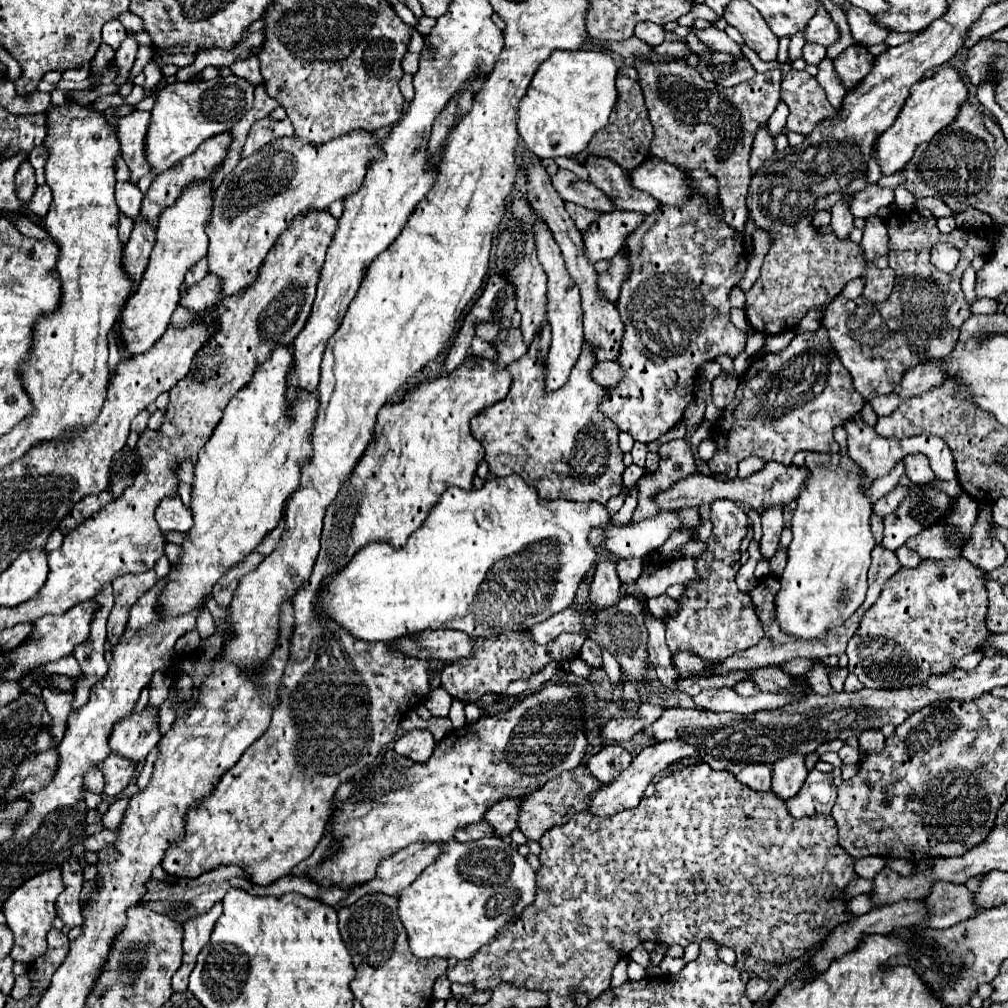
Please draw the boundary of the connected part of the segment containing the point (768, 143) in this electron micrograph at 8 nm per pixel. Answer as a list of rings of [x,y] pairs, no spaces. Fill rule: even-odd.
[[[760,129],[750,155],[750,171],[756,173],[764,165],[764,161],[770,159],[772,155],[774,155],[774,137],[768,133],[768,129]]]

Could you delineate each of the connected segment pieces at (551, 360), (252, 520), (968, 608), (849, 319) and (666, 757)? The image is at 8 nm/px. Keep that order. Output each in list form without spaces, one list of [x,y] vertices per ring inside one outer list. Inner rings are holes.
[[[542,217],[534,223],[532,235],[536,239],[536,251],[538,251],[538,259],[548,275],[548,323],[552,327],[552,345],[548,351],[548,359],[546,359],[546,389],[554,391],[558,387],[562,387],[570,375],[570,369],[574,367],[578,355],[580,355],[580,347],[584,343],[582,337],[582,307],[580,307],[580,291],[576,289],[576,283],[572,281],[566,265],[564,265],[564,257],[558,249],[558,243],[552,237],[552,231],[548,229],[548,225],[542,221]]]
[[[278,345],[272,349],[270,359],[254,369],[250,383],[246,383],[240,393],[236,393],[224,409],[220,423],[216,425],[212,437],[198,453],[198,463],[194,467],[192,485],[192,513],[194,527],[188,531],[188,539],[182,543],[184,555],[176,569],[168,575],[168,585],[160,595],[160,605],[166,615],[180,615],[192,611],[202,599],[212,591],[212,585],[236,563],[242,561],[262,537],[272,531],[282,519],[284,505],[288,497],[300,485],[300,469],[308,465],[312,457],[312,427],[316,423],[318,399],[316,391],[300,389],[294,403],[288,401],[288,375],[294,365],[294,347]]]
[[[922,559],[918,567],[902,567],[896,575],[892,575],[886,581],[878,601],[864,613],[856,637],[850,639],[846,649],[850,659],[848,669],[864,683],[864,687],[872,689],[906,689],[920,685],[934,675],[954,671],[956,659],[976,651],[982,641],[992,635],[986,627],[986,615],[988,595],[984,587],[984,569],[964,559]]]
[[[894,211],[886,221],[890,235],[890,267],[896,271],[896,285],[892,295],[882,303],[870,303],[866,299],[848,301],[836,297],[828,307],[822,325],[830,331],[832,345],[842,365],[852,375],[856,391],[872,401],[878,395],[892,393],[902,381],[904,371],[904,347],[910,351],[910,367],[932,359],[944,359],[952,353],[962,323],[972,315],[970,305],[964,299],[960,279],[964,269],[974,257],[988,259],[996,251],[996,229],[960,229],[952,233],[940,233],[936,219],[924,219],[918,211]],[[936,243],[950,243],[958,247],[960,261],[952,273],[938,271],[930,261],[930,249]]]
[[[672,739],[672,741],[660,741],[660,743],[654,743],[650,747],[644,747],[636,759],[632,761],[632,765],[612,783],[604,785],[604,789],[600,789],[600,793],[596,793],[596,799],[592,797],[592,805],[590,805],[590,811],[596,813],[596,815],[612,815],[612,813],[618,813],[622,809],[632,809],[640,803],[646,787],[650,785],[650,781],[654,779],[654,775],[658,775],[662,769],[666,769],[670,763],[678,761],[678,759],[684,759],[684,757],[690,757],[690,755],[696,755],[696,749],[688,743],[684,743],[682,739]]]

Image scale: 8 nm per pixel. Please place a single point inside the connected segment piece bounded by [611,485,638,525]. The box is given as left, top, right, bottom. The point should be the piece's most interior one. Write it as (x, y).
(624, 514)

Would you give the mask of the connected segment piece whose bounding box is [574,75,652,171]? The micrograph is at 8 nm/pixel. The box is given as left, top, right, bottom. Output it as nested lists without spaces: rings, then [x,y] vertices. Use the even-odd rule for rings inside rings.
[[[618,75],[616,79],[616,89],[618,89],[618,101],[612,109],[612,115],[610,115],[610,121],[604,129],[600,129],[588,149],[580,155],[576,155],[574,159],[576,161],[584,161],[584,157],[588,157],[590,153],[592,155],[602,155],[602,157],[610,157],[612,161],[616,161],[622,169],[626,171],[632,171],[636,169],[640,163],[644,163],[648,159],[648,141],[652,139],[652,125],[648,121],[648,111],[646,111],[646,103],[644,103],[644,95],[642,95],[642,89],[638,85],[638,81],[634,79],[628,79],[628,77],[622,77]]]

